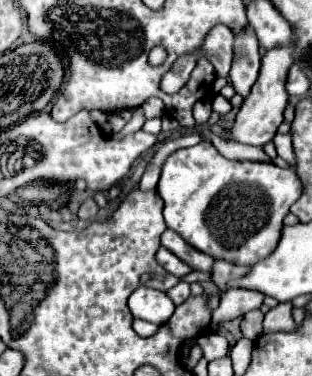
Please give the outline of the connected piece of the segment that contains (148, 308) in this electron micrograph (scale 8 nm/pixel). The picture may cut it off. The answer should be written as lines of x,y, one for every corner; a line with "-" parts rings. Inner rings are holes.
141,286
129,296
129,310
135,318
161,326
171,318
175,304
165,292

